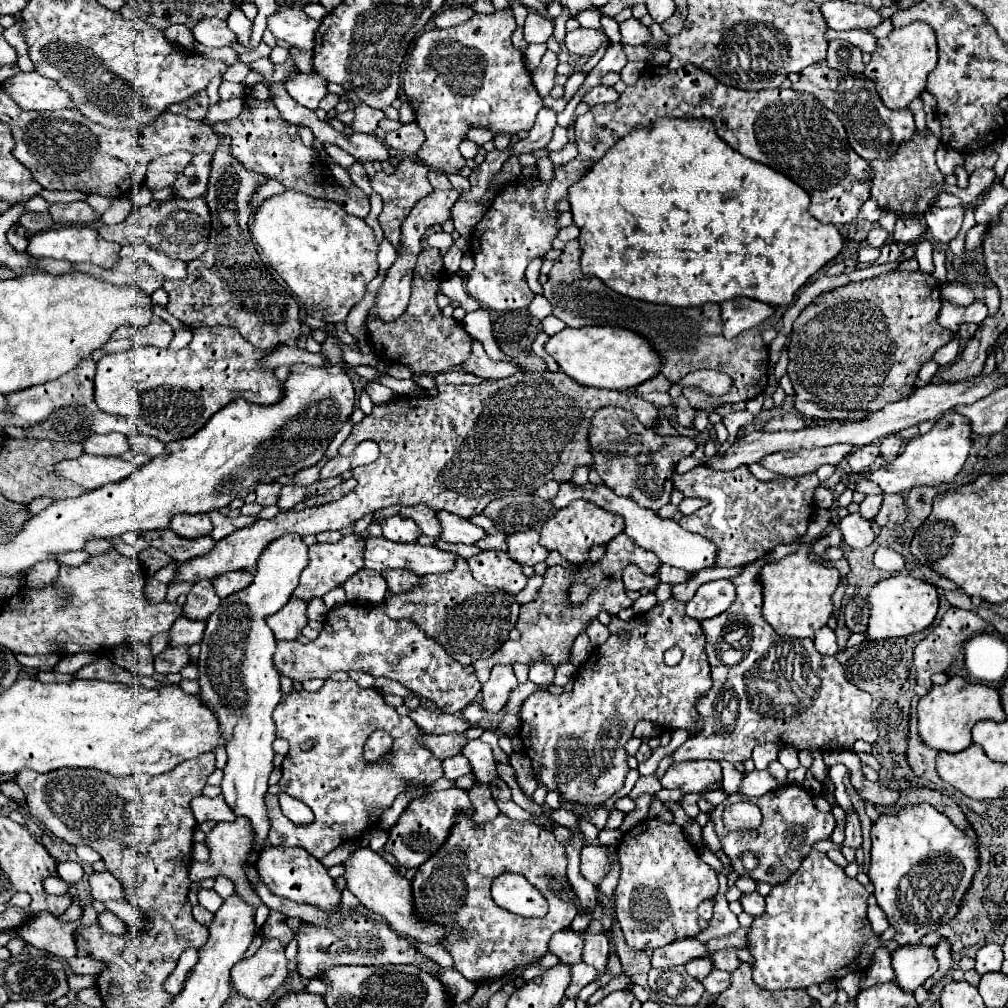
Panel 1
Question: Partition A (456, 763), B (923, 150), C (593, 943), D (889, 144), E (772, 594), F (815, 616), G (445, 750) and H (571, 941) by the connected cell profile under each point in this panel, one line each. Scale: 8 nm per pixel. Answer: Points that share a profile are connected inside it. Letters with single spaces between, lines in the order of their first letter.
A
B
C
D
E F
G
H

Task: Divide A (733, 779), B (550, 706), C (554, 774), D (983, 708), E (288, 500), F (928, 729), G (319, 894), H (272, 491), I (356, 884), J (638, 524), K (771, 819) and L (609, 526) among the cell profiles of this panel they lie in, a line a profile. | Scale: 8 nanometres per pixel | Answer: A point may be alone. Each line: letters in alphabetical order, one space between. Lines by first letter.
A
B C
D F
E
G
H
I
J
K
L

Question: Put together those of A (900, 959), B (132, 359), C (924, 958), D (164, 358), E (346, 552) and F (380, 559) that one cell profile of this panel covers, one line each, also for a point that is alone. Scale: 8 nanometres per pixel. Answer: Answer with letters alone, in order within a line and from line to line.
A C
B D
E
F

